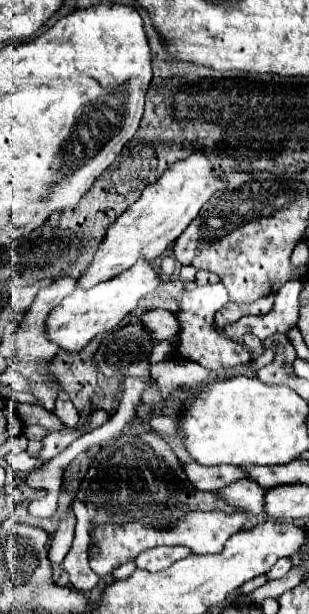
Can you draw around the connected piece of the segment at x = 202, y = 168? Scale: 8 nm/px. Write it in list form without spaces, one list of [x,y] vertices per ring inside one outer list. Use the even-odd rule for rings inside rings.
[[[201,152],[189,156],[187,160],[181,160],[181,162],[175,162],[173,166],[169,166],[163,172],[163,176],[155,184],[149,184],[143,190],[141,198],[137,202],[133,202],[107,228],[103,242],[99,244],[87,272],[77,280],[77,286],[79,288],[93,288],[95,284],[111,280],[113,276],[125,272],[137,260],[155,262],[165,252],[165,248],[183,234],[183,230],[199,214],[201,206],[223,186],[225,186],[225,180],[221,180],[213,172],[211,164],[207,162],[207,158]]]

